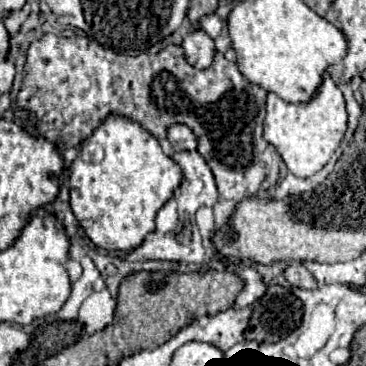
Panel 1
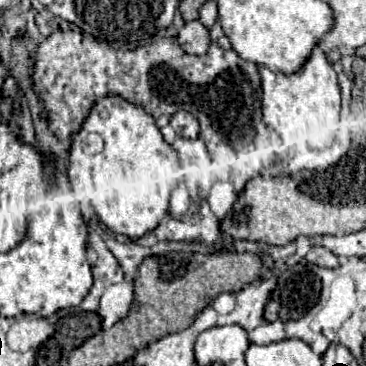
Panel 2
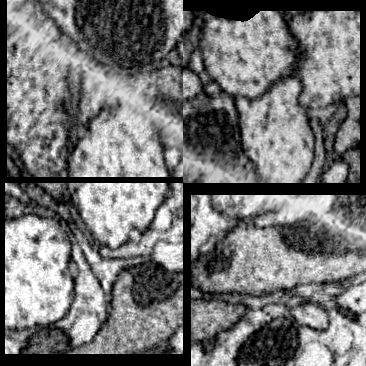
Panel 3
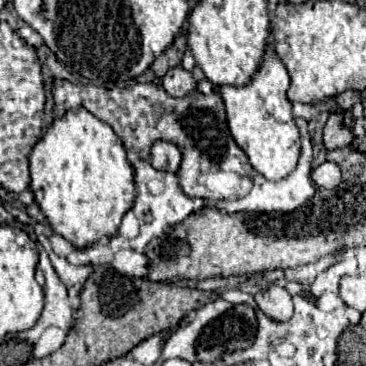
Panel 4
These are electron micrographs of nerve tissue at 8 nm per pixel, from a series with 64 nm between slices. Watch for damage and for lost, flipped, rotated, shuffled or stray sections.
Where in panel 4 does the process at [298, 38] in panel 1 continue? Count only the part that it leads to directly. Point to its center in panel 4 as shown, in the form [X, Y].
[228, 31]

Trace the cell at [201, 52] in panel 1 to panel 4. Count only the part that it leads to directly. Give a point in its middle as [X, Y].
[178, 82]

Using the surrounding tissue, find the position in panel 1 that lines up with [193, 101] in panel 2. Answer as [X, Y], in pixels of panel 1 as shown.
[195, 117]

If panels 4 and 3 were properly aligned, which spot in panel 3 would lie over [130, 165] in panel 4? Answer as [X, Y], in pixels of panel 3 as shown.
[165, 163]

